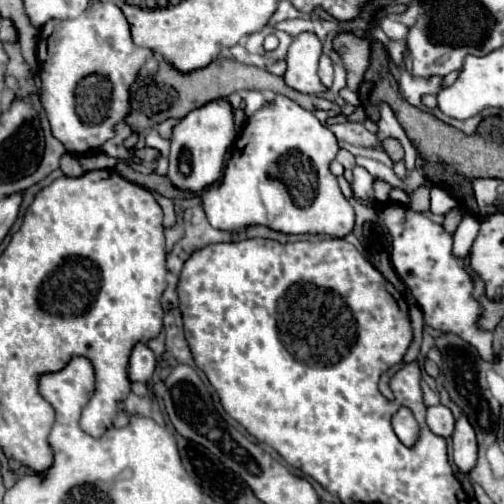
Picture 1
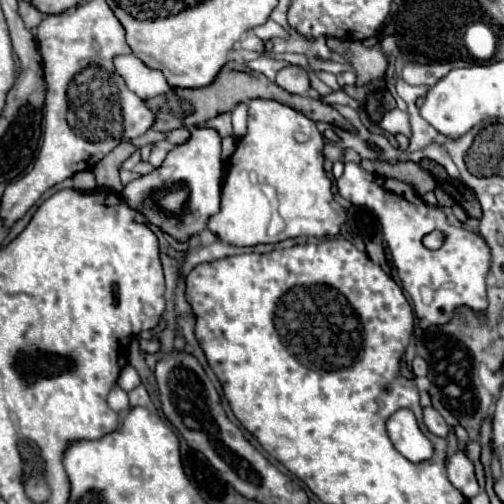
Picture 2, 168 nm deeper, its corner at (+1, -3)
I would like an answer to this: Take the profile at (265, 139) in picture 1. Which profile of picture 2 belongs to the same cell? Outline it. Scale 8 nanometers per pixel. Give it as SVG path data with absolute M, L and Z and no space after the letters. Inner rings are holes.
M252 99L252 101L248 101L248 131L246 131L246 135L242 139L238 139L236 151L230 157L230 169L228 169L228 175L226 175L226 183L222 185L220 211L208 219L208 229L212 233L216 233L224 243L238 245L238 247L250 247L250 245L258 245L258 243L278 243L278 241L284 241L284 239L290 239L290 237L300 237L300 235L336 237L344 223L346 223L346 213L334 201L332 181L326 177L326 171L324 171L324 137L316 129L316 123L312 119L308 119L306 115L298 113L296 109L292 109L292 107L288 107L288 105L280 103L280 101L274 101L274 99Z

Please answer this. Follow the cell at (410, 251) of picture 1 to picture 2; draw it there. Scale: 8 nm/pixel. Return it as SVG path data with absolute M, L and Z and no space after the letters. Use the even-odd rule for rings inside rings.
M346 163L344 175L336 183L340 195L346 201L350 201L352 205L364 205L378 215L394 267L404 291L412 299L414 313L422 329L428 329L432 325L446 325L452 319L454 309L462 305L470 307L476 313L486 311L486 275L490 271L490 249L480 235L464 227L450 225L446 221L446 215L438 207L428 207L418 197L418 193L410 189L410 185L390 179L388 189L386 179L364 171L356 163ZM432 231L440 231L444 235L444 243L438 251L430 251L422 243L424 235Z

